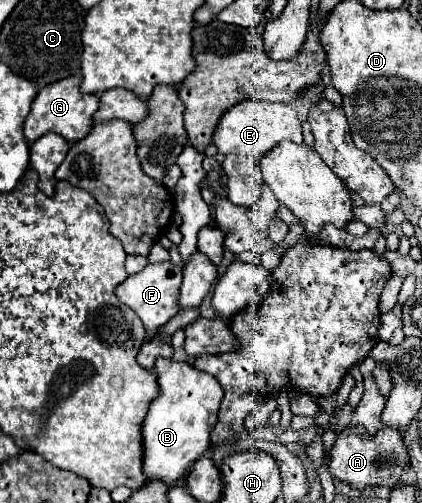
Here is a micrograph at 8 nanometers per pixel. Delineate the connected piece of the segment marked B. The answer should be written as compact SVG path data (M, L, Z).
M159 357L157 377L161 393L151 403L143 425L145 473L149 479L173 483L187 471L187 465L191 465L209 449L209 433L217 423L223 389L213 375L199 371L187 361Z

